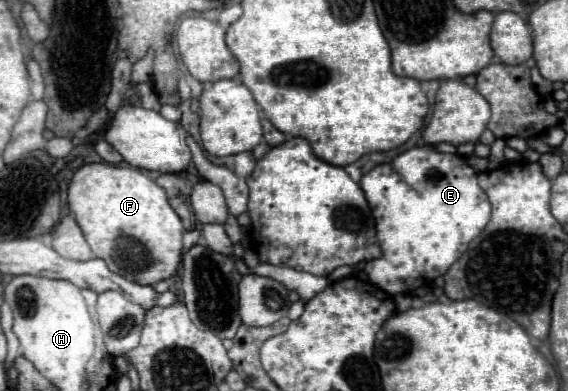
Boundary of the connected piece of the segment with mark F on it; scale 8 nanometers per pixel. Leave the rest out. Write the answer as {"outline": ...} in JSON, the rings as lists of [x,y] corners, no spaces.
{"outline":[[[106,162],[87,163],[72,176],[68,188],[68,208],[78,220],[78,226],[84,232],[86,242],[90,244],[96,258],[102,258],[108,268],[124,278],[142,284],[154,286],[160,280],[168,280],[180,272],[182,262],[182,220],[170,206],[164,188],[156,184],[161,173],[134,168],[126,163],[120,165]]]}

